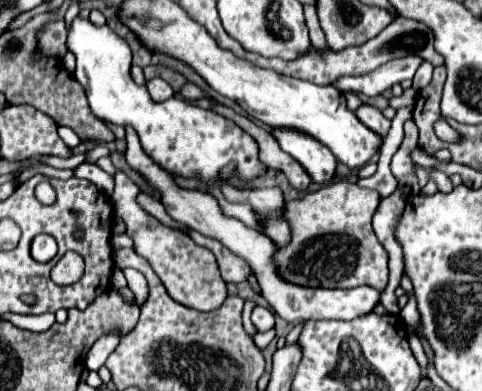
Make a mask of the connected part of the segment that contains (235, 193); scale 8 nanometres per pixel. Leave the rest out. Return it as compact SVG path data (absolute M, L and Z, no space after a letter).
M228 164L226 168L222 168L218 172L216 182L220 182L220 190L226 196L226 200L248 202L254 210L258 210L262 224L266 228L266 234L270 238L274 238L274 242L278 242L278 244L288 244L290 228L288 228L286 220L282 218L284 196L280 192L280 188L252 188L252 190L234 188L228 184L230 172L234 172L234 168L236 168L234 164Z

